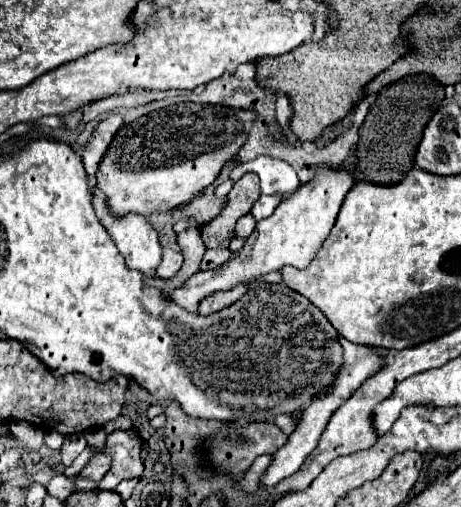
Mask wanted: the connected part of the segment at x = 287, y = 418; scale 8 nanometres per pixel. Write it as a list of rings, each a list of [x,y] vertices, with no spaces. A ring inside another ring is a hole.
[[[280,414],[274,418],[274,422],[283,432],[290,435],[296,428],[296,424],[290,415]]]

